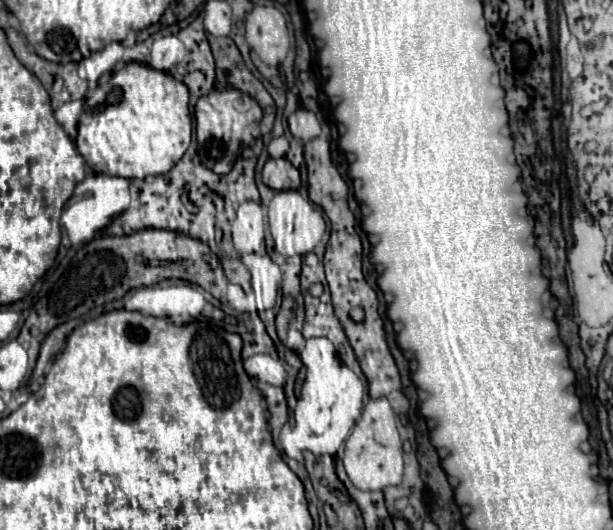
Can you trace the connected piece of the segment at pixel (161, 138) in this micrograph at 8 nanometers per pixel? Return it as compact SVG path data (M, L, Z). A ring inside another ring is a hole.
M128 62L84 100L76 148L94 172L124 178L166 174L188 150L193 130L189 90L168 72Z

